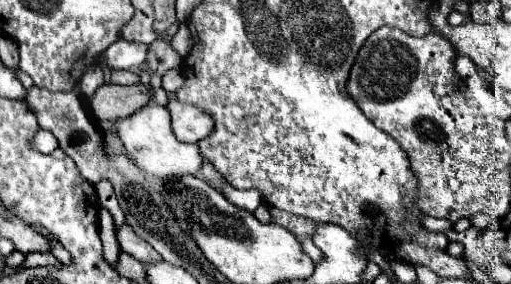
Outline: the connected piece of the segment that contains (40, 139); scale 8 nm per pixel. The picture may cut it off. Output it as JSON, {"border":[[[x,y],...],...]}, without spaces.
{"border":[[[40,129],[30,141],[30,147],[34,147],[34,151],[40,151],[44,154],[51,153],[52,149],[56,149],[56,145],[58,143],[56,143],[54,135],[50,131],[44,131],[44,129]]]}

